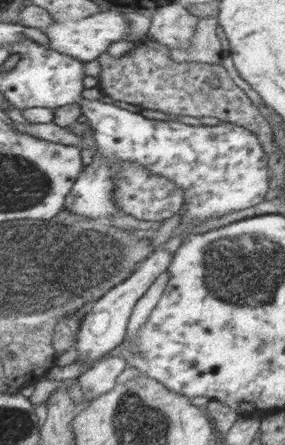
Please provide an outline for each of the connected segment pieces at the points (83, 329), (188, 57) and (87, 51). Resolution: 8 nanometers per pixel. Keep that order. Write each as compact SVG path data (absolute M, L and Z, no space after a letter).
M158 248L148 254L148 258L142 263L140 269L132 271L124 280L117 283L104 296L98 299L98 303L85 315L77 335L76 350L78 359L74 363L89 365L101 357L110 354L125 340L127 327L134 305L144 296L148 287L158 278L159 274L167 271L172 262L173 255L166 248Z
M217 16L199 19L190 48L172 48L168 57L179 63L221 64L222 46L216 33L219 21Z
M103 9L98 14L84 17L77 21L68 21L66 23L53 22L46 26L45 34L50 39L52 50L60 54L67 54L80 62L87 63L96 60L103 52L107 52L112 42L120 40L129 40L130 23L125 15L114 10Z

